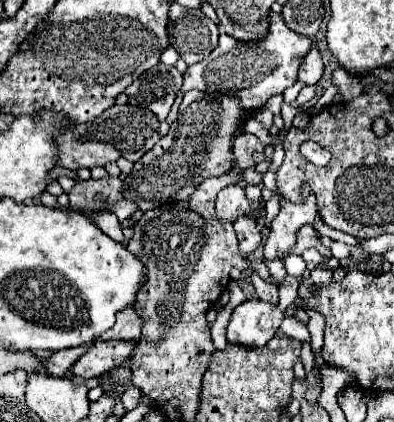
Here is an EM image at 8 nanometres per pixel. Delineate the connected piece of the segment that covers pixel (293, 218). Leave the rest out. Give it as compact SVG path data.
M304 185L302 193L302 203L290 203L286 199L280 201L280 213L272 221L270 235L264 243L264 259L274 261L280 259L280 255L288 255L296 245L296 231L316 219L316 197L308 189L308 185Z

